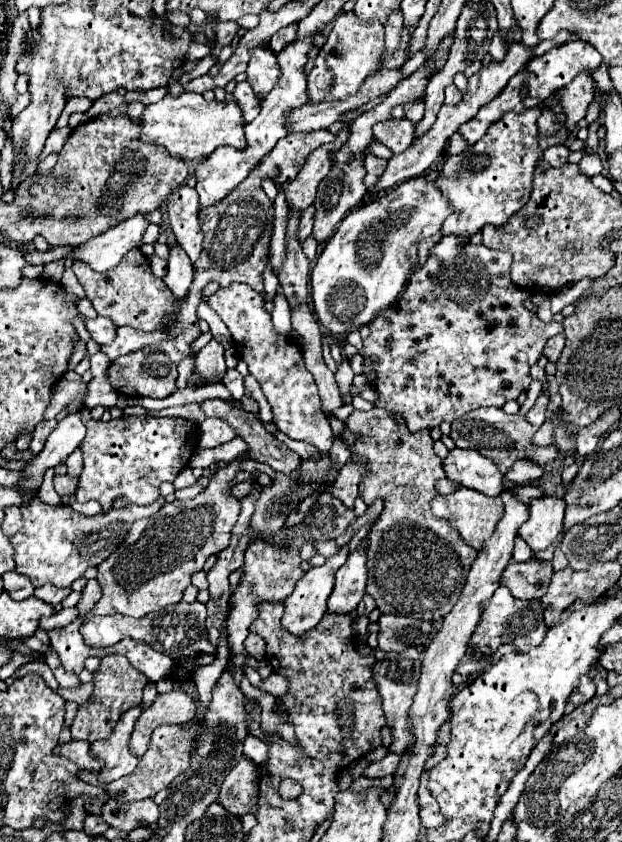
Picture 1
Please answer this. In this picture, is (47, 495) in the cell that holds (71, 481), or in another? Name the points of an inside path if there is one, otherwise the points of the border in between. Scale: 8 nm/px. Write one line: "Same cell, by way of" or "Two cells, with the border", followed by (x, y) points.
Two cells, with the border (55, 475), (53, 476), (53, 486), (62, 497)

